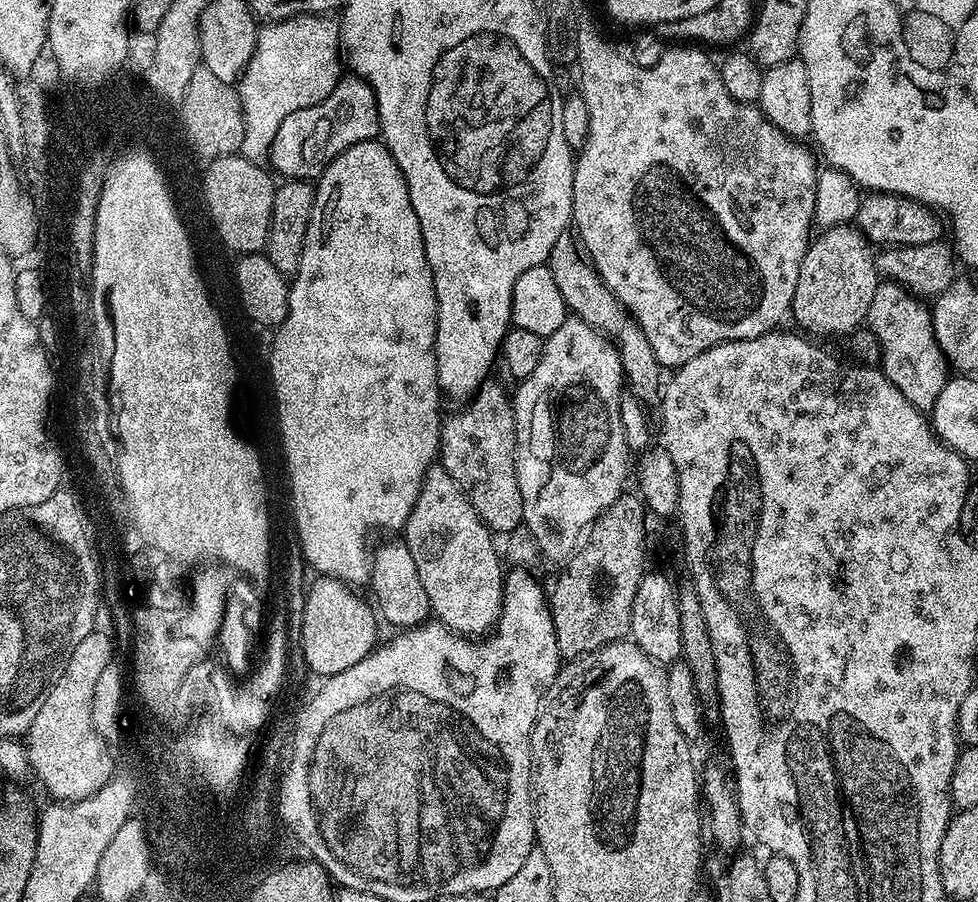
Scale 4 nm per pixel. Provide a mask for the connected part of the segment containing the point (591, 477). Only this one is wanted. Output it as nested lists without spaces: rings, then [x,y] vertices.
[[[569,316],[554,334],[545,339],[542,358],[539,360],[537,369],[520,383],[517,383],[515,387],[516,392],[514,388],[511,401],[512,409],[516,415],[516,473],[518,474],[518,490],[522,490],[523,526],[528,528],[545,561],[548,559],[564,562],[581,543],[582,537],[586,530],[592,527],[592,523],[625,491],[624,483],[628,480],[630,449],[626,442],[626,434],[622,430],[620,398],[624,388],[624,377],[618,349],[609,337],[592,328],[584,320]]]

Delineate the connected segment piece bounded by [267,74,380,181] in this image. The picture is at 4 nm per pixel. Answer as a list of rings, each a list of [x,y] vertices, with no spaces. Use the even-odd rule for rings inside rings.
[[[344,74],[322,102],[294,110],[294,114],[282,118],[282,126],[278,126],[278,134],[274,134],[274,142],[268,147],[267,159],[273,173],[281,172],[281,177],[293,180],[311,181],[319,177],[324,168],[342,154],[342,150],[350,150],[350,146],[358,146],[358,142],[375,140],[379,136],[376,91],[363,76]]]

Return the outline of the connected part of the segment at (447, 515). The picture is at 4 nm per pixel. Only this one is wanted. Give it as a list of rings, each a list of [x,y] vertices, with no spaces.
[[[439,466],[428,469],[422,482],[422,490],[410,512],[410,518],[402,529],[404,545],[410,550],[410,558],[414,558],[414,566],[418,569],[418,582],[422,582],[426,590],[426,598],[430,598],[431,615],[450,630],[460,636],[469,638],[484,638],[495,629],[502,602],[504,601],[505,569],[502,567],[502,556],[496,553],[496,544],[492,529],[488,528],[478,518],[474,506],[470,506],[470,498],[462,494],[462,486],[446,474]]]

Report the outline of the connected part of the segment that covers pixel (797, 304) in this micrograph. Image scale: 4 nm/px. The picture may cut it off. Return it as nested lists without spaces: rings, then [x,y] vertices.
[[[839,224],[823,229],[809,243],[802,258],[798,286],[794,286],[791,319],[796,319],[805,333],[821,332],[824,336],[855,333],[867,321],[874,290],[881,283],[873,245],[858,227]]]

